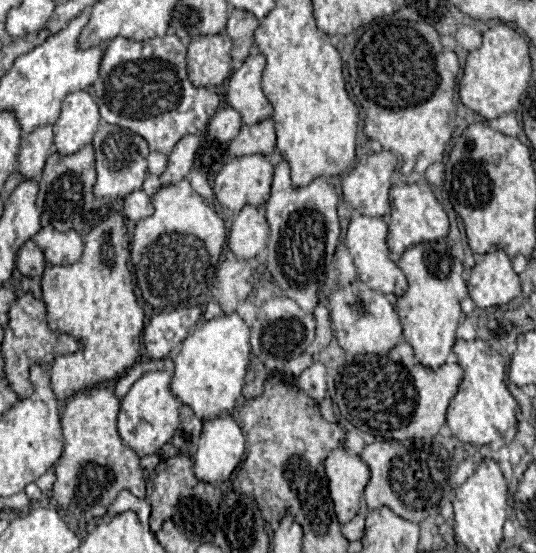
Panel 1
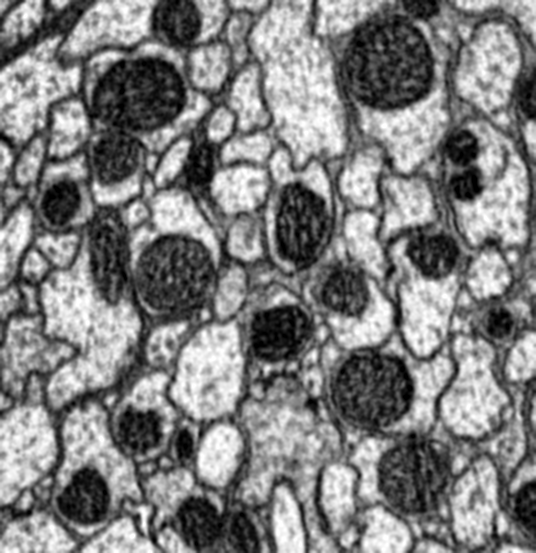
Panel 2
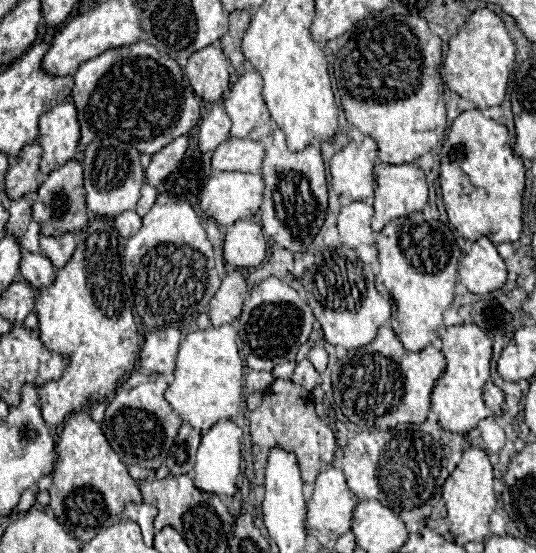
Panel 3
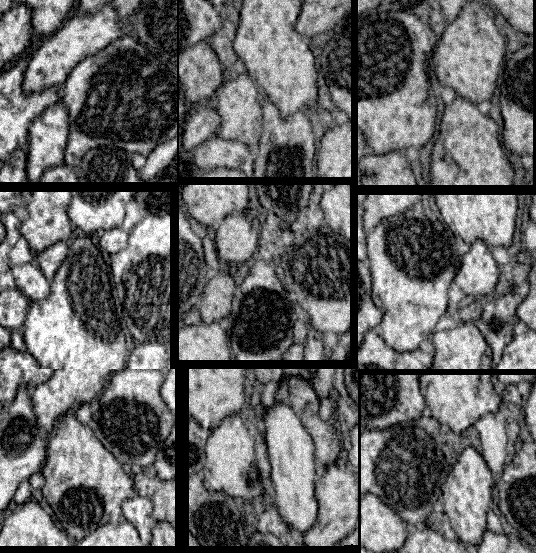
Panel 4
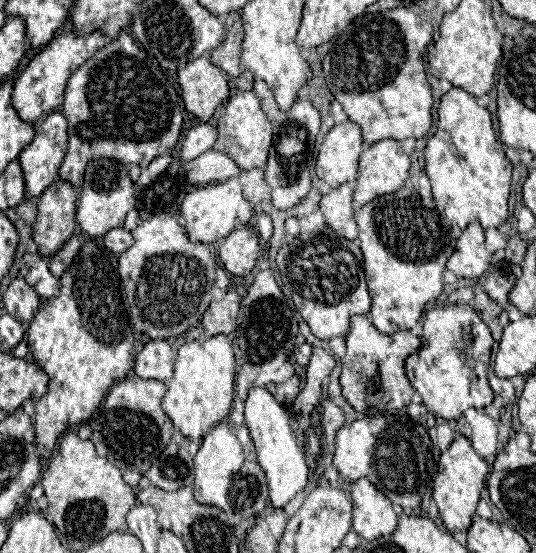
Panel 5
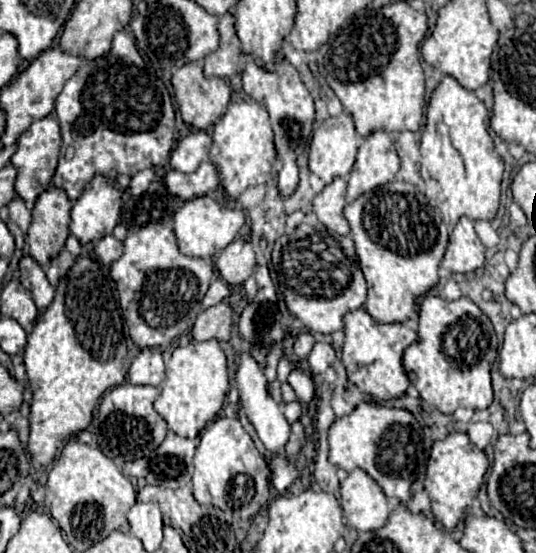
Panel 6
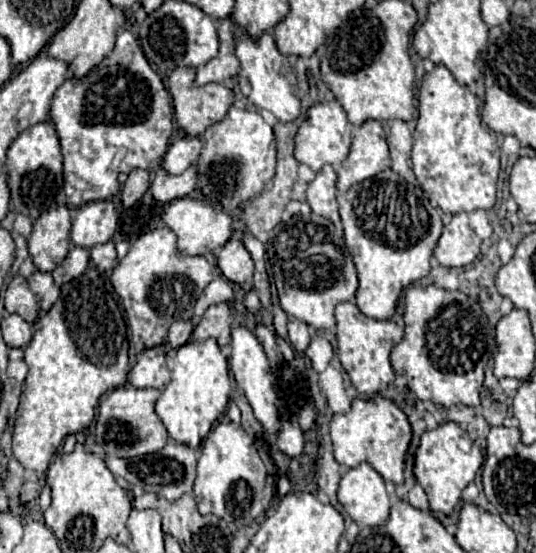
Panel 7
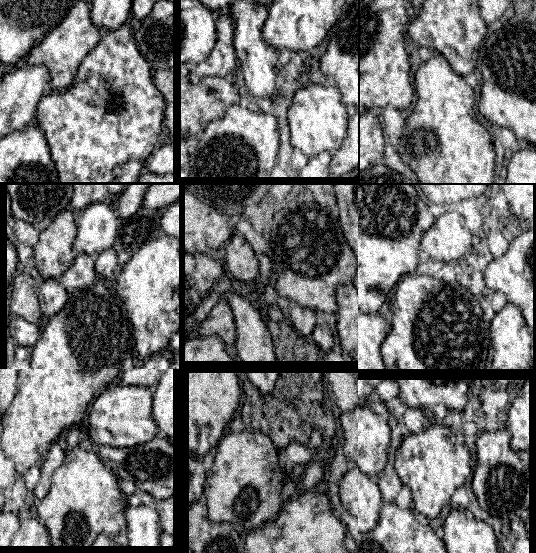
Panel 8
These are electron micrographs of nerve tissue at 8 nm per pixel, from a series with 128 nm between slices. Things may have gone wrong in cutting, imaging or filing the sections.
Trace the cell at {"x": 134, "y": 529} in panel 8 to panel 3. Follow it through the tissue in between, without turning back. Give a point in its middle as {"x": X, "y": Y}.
{"x": 144, "y": 515}

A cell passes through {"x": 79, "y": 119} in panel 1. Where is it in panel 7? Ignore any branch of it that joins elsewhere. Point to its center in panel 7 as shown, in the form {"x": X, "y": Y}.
{"x": 34, "y": 161}

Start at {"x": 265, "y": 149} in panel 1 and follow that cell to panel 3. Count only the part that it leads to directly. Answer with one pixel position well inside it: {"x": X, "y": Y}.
{"x": 237, "y": 156}

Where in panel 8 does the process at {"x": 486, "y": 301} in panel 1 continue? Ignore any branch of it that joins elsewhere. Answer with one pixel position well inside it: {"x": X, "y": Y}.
{"x": 448, "y": 239}

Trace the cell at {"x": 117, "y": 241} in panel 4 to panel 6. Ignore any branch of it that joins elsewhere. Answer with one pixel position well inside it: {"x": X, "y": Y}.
{"x": 107, "y": 249}

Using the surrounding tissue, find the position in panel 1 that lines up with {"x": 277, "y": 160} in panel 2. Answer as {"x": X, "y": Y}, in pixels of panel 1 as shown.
{"x": 277, "y": 160}

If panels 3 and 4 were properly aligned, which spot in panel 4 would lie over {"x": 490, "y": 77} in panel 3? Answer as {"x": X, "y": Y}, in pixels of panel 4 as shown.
{"x": 486, "y": 77}

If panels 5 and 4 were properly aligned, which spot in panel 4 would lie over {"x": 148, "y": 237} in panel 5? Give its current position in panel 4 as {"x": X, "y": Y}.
{"x": 138, "y": 245}

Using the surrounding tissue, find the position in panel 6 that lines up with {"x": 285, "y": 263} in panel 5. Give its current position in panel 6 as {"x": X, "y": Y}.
{"x": 286, "y": 267}

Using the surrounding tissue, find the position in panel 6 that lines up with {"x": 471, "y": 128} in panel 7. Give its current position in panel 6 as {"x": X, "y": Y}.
{"x": 470, "y": 128}

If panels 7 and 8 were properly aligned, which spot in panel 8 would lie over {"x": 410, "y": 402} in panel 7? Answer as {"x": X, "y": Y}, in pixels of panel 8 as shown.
{"x": 403, "y": 412}

